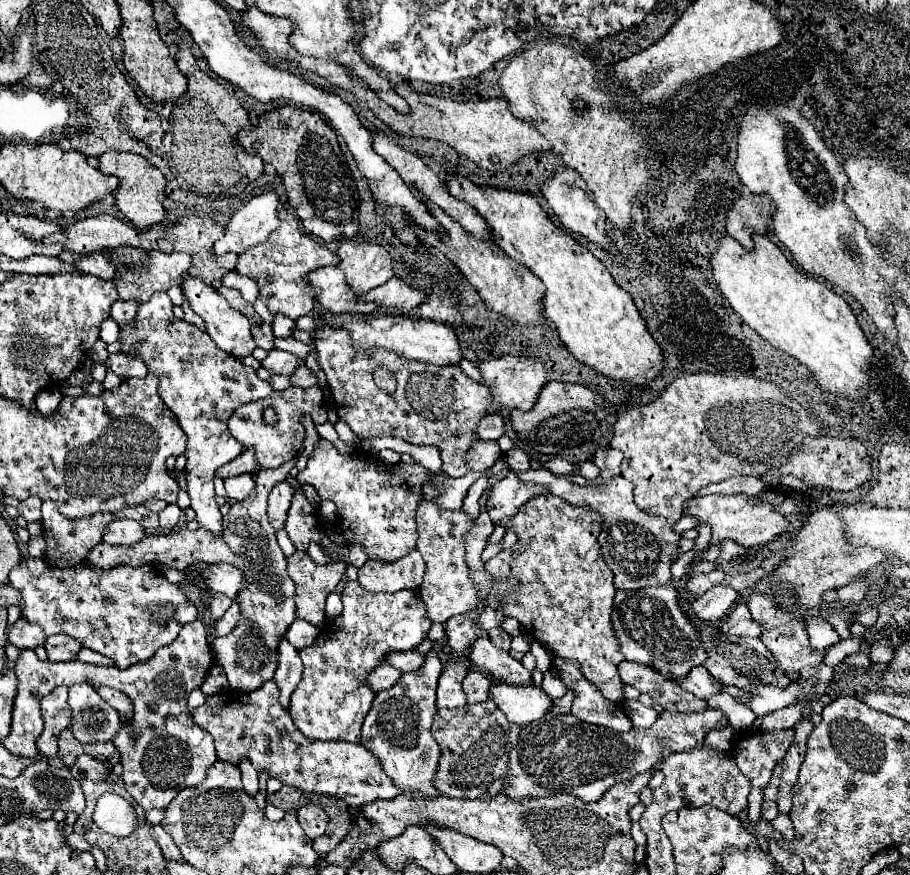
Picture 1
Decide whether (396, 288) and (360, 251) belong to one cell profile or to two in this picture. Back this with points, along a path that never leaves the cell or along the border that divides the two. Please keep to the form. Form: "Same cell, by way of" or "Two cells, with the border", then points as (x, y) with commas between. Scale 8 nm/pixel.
Two cells, with the border (361, 295), (376, 289), (378, 286), (383, 286), (395, 275)

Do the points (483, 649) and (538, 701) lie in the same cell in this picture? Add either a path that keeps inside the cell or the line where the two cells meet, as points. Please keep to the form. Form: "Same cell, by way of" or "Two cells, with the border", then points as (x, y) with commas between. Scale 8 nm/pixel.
Two cells, with the border (494, 682), (513, 685), (526, 685), (532, 683)

